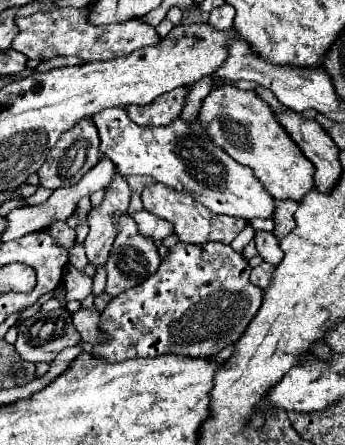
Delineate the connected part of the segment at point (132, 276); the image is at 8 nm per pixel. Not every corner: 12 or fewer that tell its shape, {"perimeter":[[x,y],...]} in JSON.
{"perimeter":[[115,213],[107,289],[115,297],[157,271],[155,241]]}

